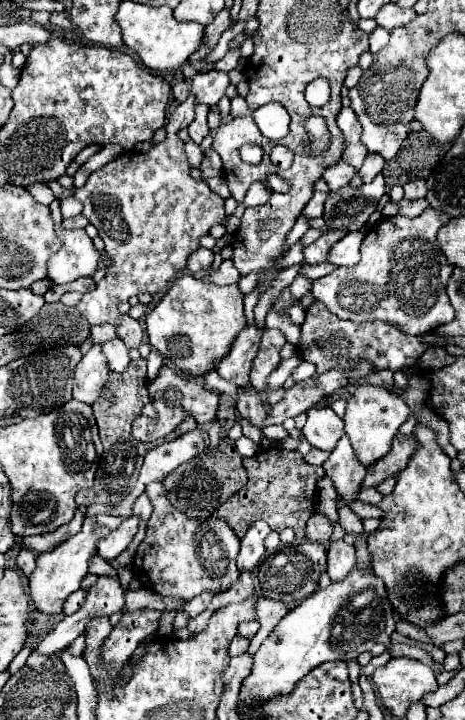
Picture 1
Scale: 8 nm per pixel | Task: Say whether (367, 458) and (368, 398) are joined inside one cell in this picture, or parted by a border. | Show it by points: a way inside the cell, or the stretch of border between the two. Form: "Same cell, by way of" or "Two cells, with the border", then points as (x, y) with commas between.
Same cell, by way of (360, 400)

